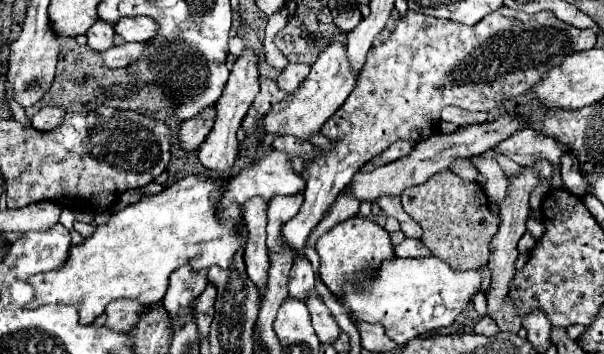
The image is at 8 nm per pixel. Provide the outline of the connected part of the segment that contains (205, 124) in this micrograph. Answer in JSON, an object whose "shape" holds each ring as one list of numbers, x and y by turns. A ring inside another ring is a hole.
{"shape":[[210,106,206,110,202,110,200,114,196,114,190,120,182,122,180,128,180,144,184,150,196,150,204,138,208,136,208,132,214,126,214,118,216,118,216,106]]}

